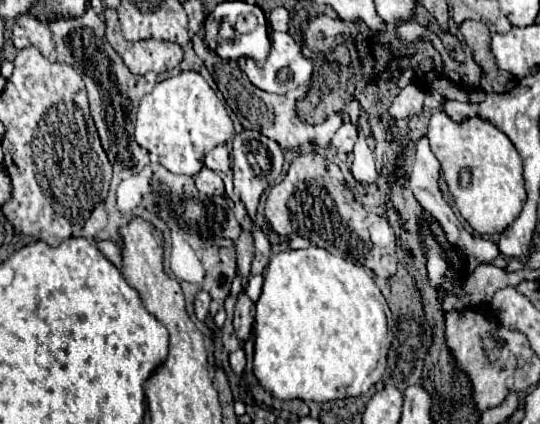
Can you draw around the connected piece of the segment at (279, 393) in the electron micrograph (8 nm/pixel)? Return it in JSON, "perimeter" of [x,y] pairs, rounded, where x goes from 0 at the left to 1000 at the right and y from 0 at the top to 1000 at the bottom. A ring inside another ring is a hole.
{"perimeter":[[[593,583],[515,597],[496,620],[485,696],[474,715],[470,884],[504,936],[522,946],[548,936],[600,950],[670,932],[711,884],[730,764],[719,715],[674,627],[619,606]]]}

